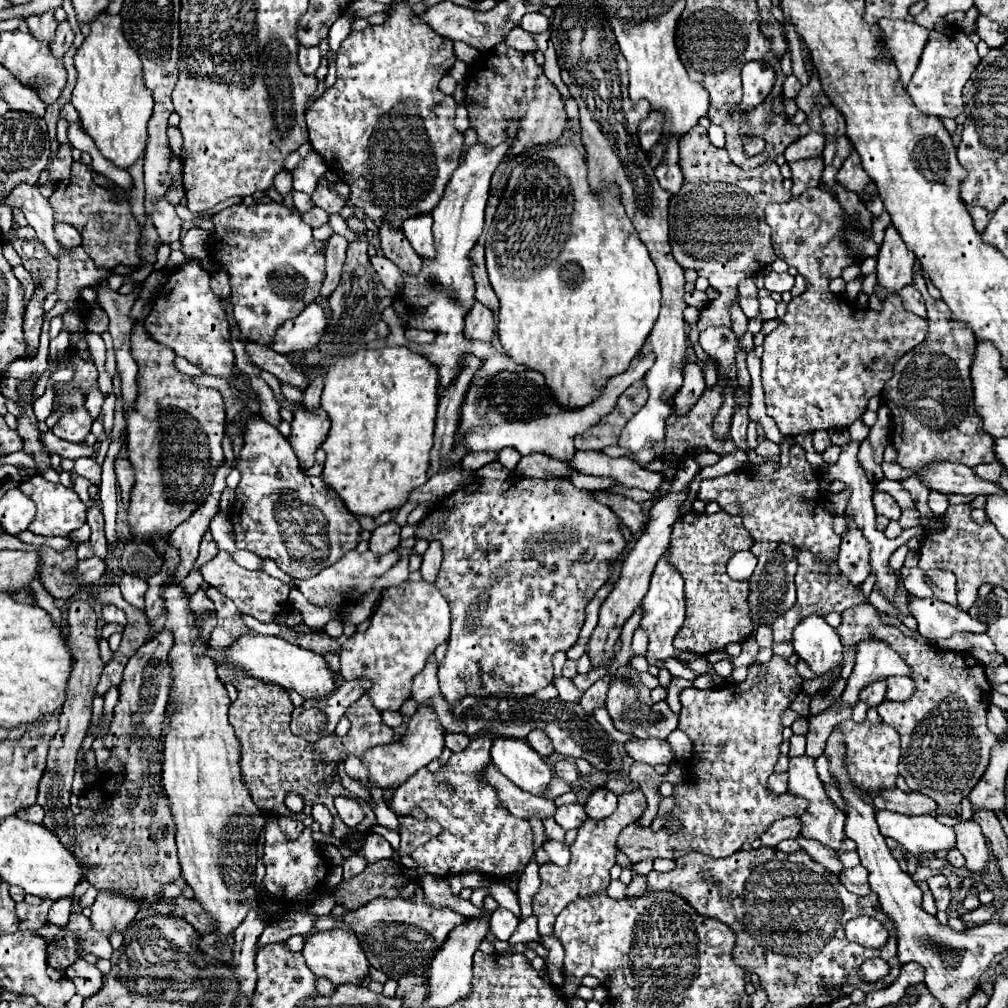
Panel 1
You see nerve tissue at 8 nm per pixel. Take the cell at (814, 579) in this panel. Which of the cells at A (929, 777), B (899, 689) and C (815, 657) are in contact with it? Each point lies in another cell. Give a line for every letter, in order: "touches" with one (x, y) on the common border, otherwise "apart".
A: touches (852, 607)
B: apart
C: touches (803, 621)

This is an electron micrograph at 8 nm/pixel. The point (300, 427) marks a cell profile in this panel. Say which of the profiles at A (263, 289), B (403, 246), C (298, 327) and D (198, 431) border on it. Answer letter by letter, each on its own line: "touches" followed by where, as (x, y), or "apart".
A: apart
B: apart
C: apart
D: apart

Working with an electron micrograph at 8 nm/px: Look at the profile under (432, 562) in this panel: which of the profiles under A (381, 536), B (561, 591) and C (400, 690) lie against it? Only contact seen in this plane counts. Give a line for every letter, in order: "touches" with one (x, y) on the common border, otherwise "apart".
A: apart
B: touches (441, 558)
C: touches (428, 582)

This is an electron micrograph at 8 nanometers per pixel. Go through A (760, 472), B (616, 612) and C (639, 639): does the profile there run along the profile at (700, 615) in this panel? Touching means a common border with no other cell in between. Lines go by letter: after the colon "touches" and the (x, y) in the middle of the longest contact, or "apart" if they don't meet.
A: touches (742, 523)
B: touches (670, 533)
C: apart

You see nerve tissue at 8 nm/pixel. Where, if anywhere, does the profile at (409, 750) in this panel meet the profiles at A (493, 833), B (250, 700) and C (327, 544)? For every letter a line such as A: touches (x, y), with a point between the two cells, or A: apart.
A: touches (410, 776)
B: touches (378, 746)
C: apart

